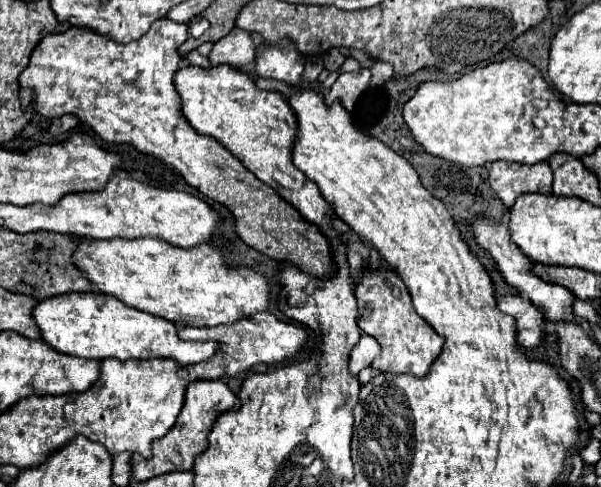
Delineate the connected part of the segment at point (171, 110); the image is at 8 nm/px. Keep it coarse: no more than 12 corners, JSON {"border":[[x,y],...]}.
{"border":[[188,23],[42,37],[22,105],[176,167],[240,239],[318,279],[330,239],[180,113]]}

